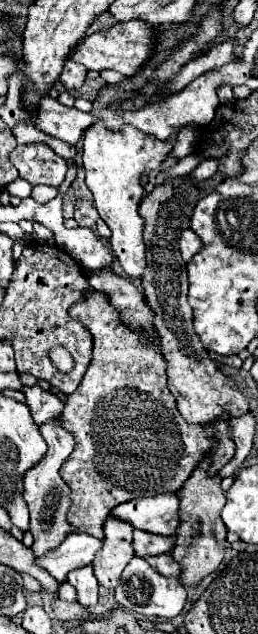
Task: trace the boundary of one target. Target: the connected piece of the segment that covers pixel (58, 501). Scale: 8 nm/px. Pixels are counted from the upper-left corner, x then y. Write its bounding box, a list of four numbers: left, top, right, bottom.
[22,418,76,556]

